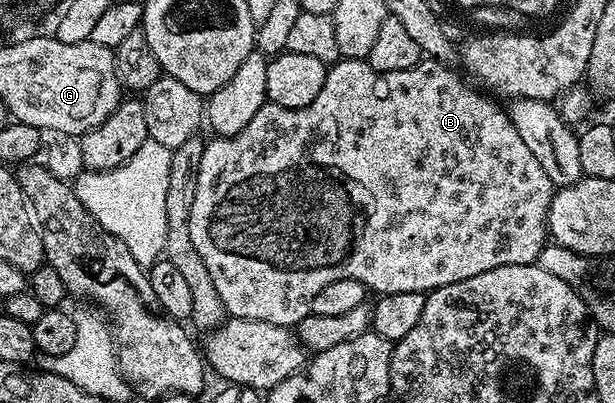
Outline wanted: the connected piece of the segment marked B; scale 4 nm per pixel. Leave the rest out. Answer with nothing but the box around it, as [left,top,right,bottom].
[190,59,554,327]

